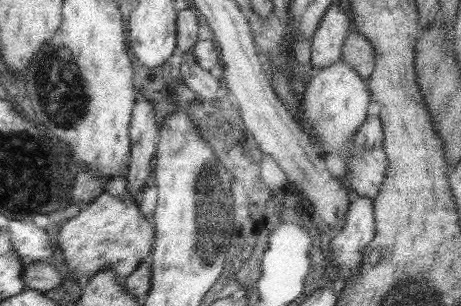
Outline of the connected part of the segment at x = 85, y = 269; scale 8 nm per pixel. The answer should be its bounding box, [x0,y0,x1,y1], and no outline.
[55,168,153,284]

